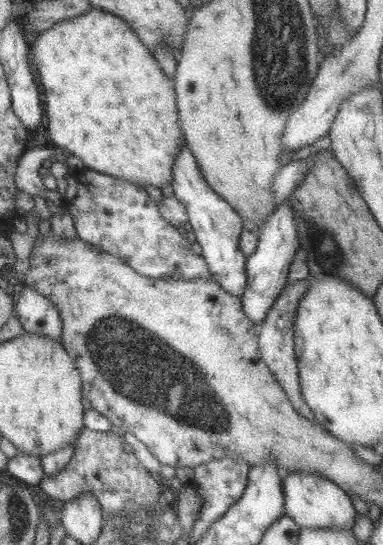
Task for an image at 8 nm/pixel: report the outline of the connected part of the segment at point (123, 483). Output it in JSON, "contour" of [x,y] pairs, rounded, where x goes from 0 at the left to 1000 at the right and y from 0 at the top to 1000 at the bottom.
{"contour":[[[214,782],[201,802],[201,813],[191,835],[178,851],[144,872],[112,873],[91,897],[112,901],[125,912],[136,914],[151,927],[206,912],[214,903],[235,903],[245,906],[248,916],[264,928],[269,949],[282,945],[321,945],[332,952],[332,945],[342,945],[342,938],[352,938],[358,930],[407,930],[420,921],[423,884],[402,870],[389,868],[355,844],[347,831],[329,831],[319,822],[321,809],[305,802],[292,791],[240,791]]]}

